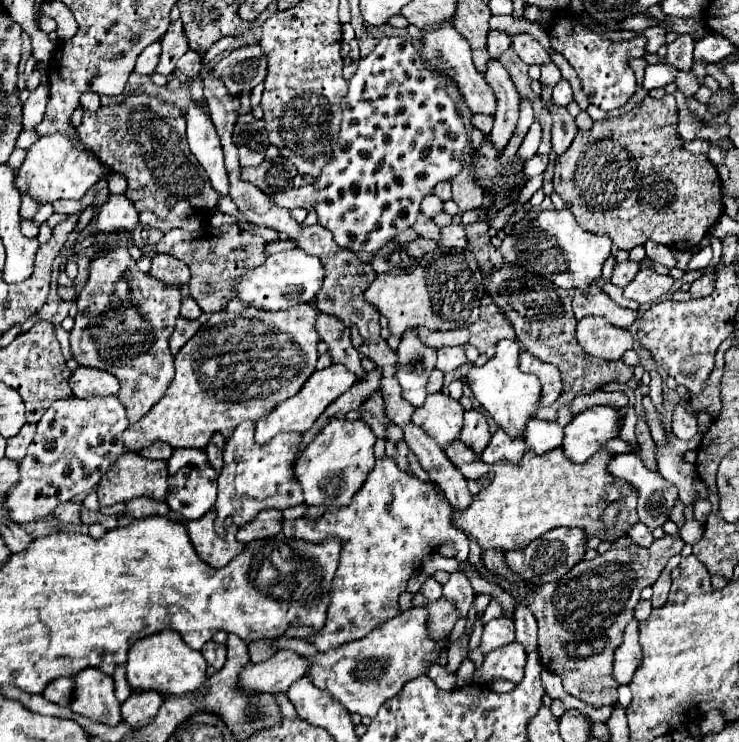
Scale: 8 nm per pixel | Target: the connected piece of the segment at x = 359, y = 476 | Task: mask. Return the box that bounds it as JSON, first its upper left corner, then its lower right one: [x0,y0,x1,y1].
[296,419,376,505]

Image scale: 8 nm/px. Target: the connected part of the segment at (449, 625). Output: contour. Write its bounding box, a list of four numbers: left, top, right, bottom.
[428,597,458,637]

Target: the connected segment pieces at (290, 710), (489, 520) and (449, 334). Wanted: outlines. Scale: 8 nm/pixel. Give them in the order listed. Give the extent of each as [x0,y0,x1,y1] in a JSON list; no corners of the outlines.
[[276,692,298,719],[452,447,638,549],[420,329,470,349]]

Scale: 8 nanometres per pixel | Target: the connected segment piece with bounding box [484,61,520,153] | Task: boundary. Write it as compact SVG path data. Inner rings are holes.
M500 61L488 63L488 73L484 75L486 81L492 85L496 99L498 99L498 111L494 117L494 129L490 133L490 141L494 149L500 153L508 145L514 127L520 117L520 97L516 93L514 81L510 79L508 71Z

